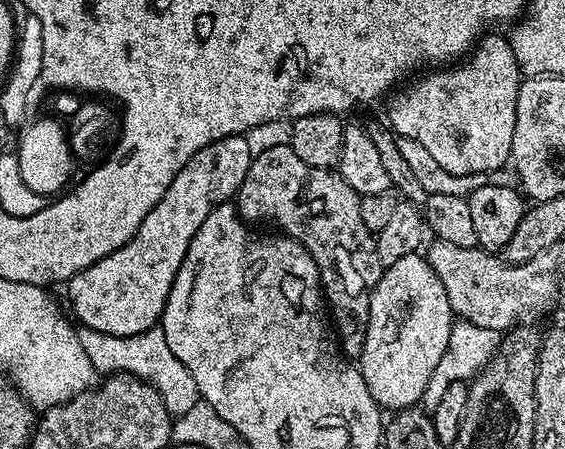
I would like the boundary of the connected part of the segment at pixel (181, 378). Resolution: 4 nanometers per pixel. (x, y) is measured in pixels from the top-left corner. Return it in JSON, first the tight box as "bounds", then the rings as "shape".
{"bounds":[79,328,201,418],"shape":[[[81,328],[79,334],[82,351],[86,351],[86,359],[94,363],[97,374],[131,373],[133,377],[147,381],[158,391],[166,411],[172,414],[173,418],[185,415],[196,401],[201,400],[200,392],[190,371],[186,371],[186,367],[178,363],[178,355],[170,351],[170,343],[166,343],[163,328],[147,329],[129,337],[106,335],[102,331],[85,328]]]}

